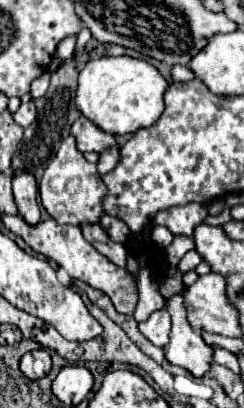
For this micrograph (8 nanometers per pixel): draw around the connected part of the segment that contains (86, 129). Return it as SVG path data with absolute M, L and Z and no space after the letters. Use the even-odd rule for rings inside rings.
M80 115L80 117L72 123L70 133L74 135L76 147L78 147L82 153L86 153L86 151L96 151L96 153L100 153L100 151L116 145L114 135L102 131L102 129L96 127L90 119L86 119L84 115Z

